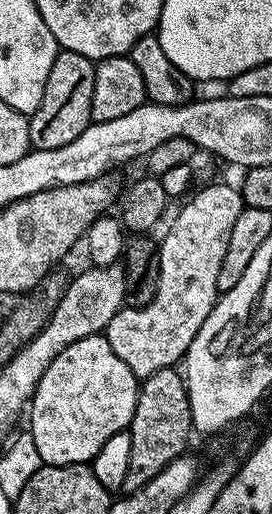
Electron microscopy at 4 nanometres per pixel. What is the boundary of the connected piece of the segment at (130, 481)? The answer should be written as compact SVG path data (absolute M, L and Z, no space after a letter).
M172 368L153 372L153 376L142 379L137 396L137 408L129 433L133 440L133 449L129 452L129 469L125 472L124 495L145 488L159 472L171 461L185 454L187 441L193 435L191 409L187 399L187 383L182 373Z

